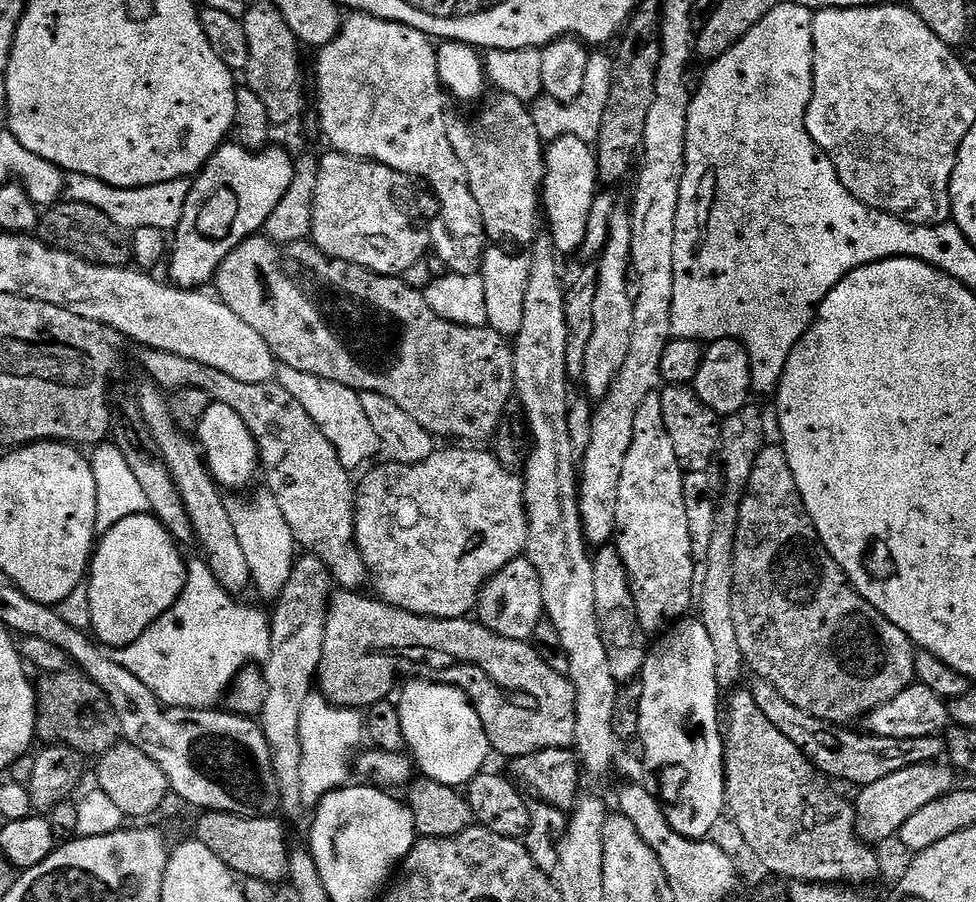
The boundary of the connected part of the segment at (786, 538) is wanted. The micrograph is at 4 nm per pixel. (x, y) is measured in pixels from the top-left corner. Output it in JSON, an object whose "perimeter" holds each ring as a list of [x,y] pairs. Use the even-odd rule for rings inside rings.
{"perimeter":[[[765,446],[758,454],[738,514],[738,534],[734,542],[733,570],[736,597],[734,598],[732,614],[734,630],[738,632],[738,646],[744,655],[745,665],[751,671],[753,668],[759,679],[764,680],[770,686],[774,686],[774,690],[778,690],[778,694],[782,694],[782,698],[786,702],[794,702],[794,706],[798,706],[798,710],[806,710],[810,714],[814,714],[814,718],[827,720],[829,724],[848,726],[853,723],[851,720],[856,720],[859,716],[860,719],[867,718],[874,709],[890,702],[890,698],[898,698],[898,694],[902,694],[902,690],[906,690],[912,685],[916,680],[915,658],[917,649],[908,635],[902,630],[898,630],[896,624],[889,622],[877,608],[870,606],[870,602],[866,602],[863,596],[856,593],[856,589],[849,584],[848,577],[844,575],[838,562],[824,549],[824,543],[820,540],[820,535],[816,532],[812,519],[804,511],[804,503],[798,494],[798,486],[792,477],[790,462],[786,462],[783,447],[775,447]]]}

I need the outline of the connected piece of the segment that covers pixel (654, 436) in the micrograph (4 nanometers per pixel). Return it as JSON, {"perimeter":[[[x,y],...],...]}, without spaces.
{"perimeter":[[[653,394],[646,398],[646,402],[642,402],[642,406],[638,406],[638,414],[634,414],[634,436],[632,445],[630,446],[626,458],[622,462],[622,478],[618,482],[618,502],[616,503],[616,535],[614,537],[614,547],[618,550],[618,554],[624,563],[624,569],[628,575],[628,582],[632,597],[634,598],[634,606],[636,607],[636,617],[640,623],[641,633],[648,632],[663,633],[669,626],[675,625],[681,618],[689,615],[688,608],[693,607],[691,598],[691,584],[695,576],[697,564],[692,558],[691,544],[692,538],[690,530],[687,528],[686,506],[683,498],[683,480],[685,472],[679,466],[679,458],[675,456],[674,448],[671,445],[670,438],[667,436],[665,423],[662,420],[662,402],[659,395]]]}

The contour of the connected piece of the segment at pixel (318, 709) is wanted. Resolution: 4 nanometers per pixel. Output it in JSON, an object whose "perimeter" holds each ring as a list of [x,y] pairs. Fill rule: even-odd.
{"perimeter":[[[313,694],[306,698],[306,706],[302,706],[298,730],[302,742],[302,798],[304,808],[312,810],[323,796],[329,796],[349,783],[350,761],[361,747],[360,740],[362,744],[365,739],[364,716],[355,708],[340,708],[323,695]]]}

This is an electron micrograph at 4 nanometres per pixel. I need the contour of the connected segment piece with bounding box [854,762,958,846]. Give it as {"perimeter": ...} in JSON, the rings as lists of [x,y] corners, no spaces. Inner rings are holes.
{"perimeter":[[[933,762],[922,766],[910,766],[889,774],[873,784],[865,784],[859,789],[860,797],[854,800],[856,809],[856,834],[869,846],[877,846],[883,840],[897,835],[906,818],[911,818],[922,806],[946,796],[957,787],[957,773],[947,763]]]}

